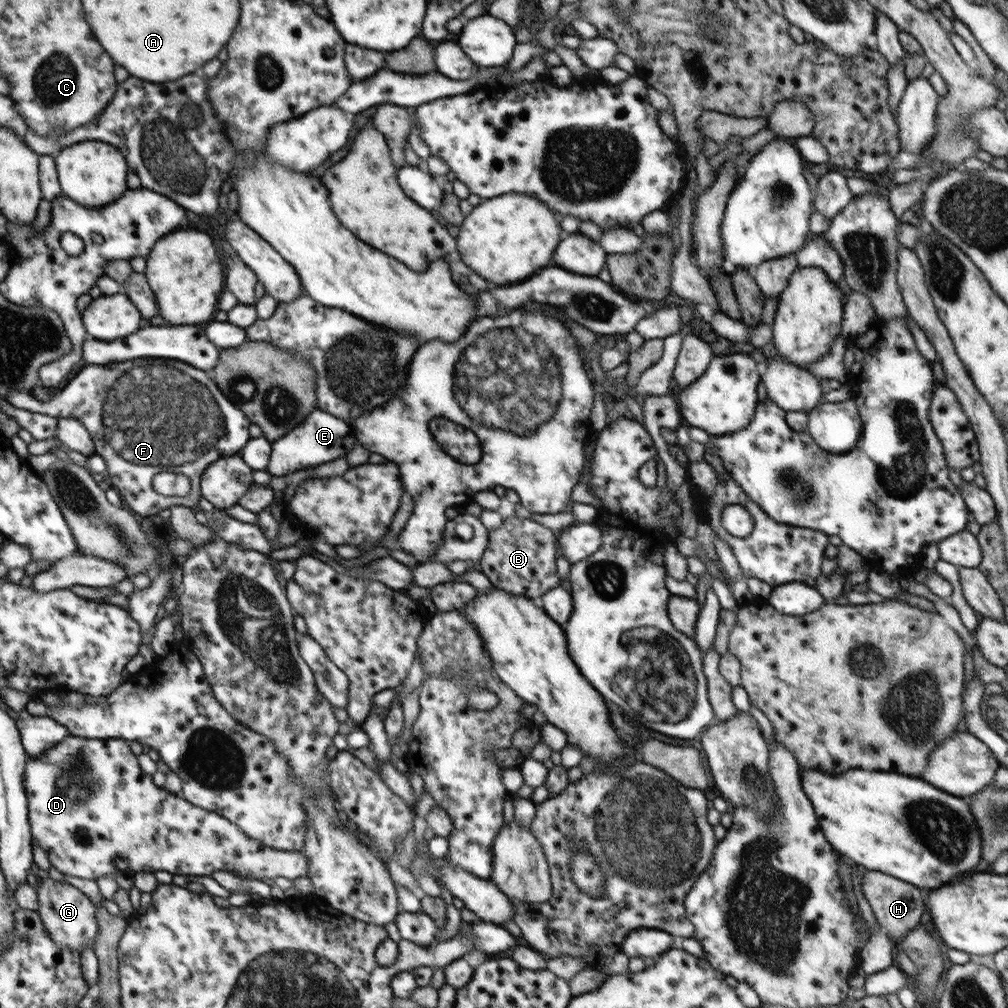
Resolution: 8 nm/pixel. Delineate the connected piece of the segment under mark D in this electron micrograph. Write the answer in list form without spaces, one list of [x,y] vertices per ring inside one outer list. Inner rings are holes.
[[[69,734],[35,760],[28,756],[23,782],[30,800],[33,842],[48,853],[50,865],[62,875],[96,882],[100,877],[112,874],[132,878],[138,872],[154,875],[158,871],[186,877],[212,877],[218,870],[236,871],[257,880],[284,877],[294,881],[308,877],[308,861],[302,852],[264,846],[216,811],[194,806],[186,799],[176,798],[166,789],[158,788],[152,778],[140,770],[136,756],[130,754],[130,746],[122,738],[100,740]]]

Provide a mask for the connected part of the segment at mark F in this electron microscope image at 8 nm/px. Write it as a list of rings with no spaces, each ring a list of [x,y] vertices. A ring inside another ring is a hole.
[[[138,358],[138,360],[115,362],[106,366],[85,366],[82,372],[79,371],[48,402],[40,402],[34,396],[24,392],[10,393],[6,400],[15,408],[29,412],[49,415],[56,419],[78,420],[92,437],[94,454],[101,456],[106,462],[106,473],[109,474],[112,486],[120,491],[125,504],[130,506],[136,514],[149,517],[151,514],[159,514],[160,511],[170,509],[177,504],[197,509],[198,501],[203,497],[202,474],[221,457],[240,454],[243,446],[246,446],[251,439],[248,430],[251,424],[242,410],[236,408],[226,396],[222,396],[222,391],[216,386],[215,380],[208,372],[176,359],[156,358],[156,376],[152,376],[150,370],[144,370],[148,366],[140,366],[140,362],[148,362],[148,360]],[[160,472],[185,474],[191,482],[191,492],[186,497],[166,497],[158,494],[153,489],[152,478]]]

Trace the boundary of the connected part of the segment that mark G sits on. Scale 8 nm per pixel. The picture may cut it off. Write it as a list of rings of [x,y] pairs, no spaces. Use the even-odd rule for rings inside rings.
[[[45,877],[39,882],[37,896],[38,904],[40,904],[40,909],[38,909],[40,920],[44,923],[52,942],[56,942],[56,946],[68,948],[70,952],[78,952],[78,954],[81,954],[84,946],[94,948],[94,942],[99,937],[100,930],[98,914],[94,904],[84,892],[66,884],[65,881],[57,882]]]

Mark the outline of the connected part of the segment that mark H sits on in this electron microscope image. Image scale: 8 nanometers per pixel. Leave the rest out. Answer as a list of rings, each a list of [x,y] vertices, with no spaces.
[[[866,870],[862,878],[862,892],[864,892],[864,897],[872,907],[881,929],[893,940],[896,946],[922,920],[922,915],[925,912],[925,901],[922,900],[920,887],[910,885],[879,871]]]

